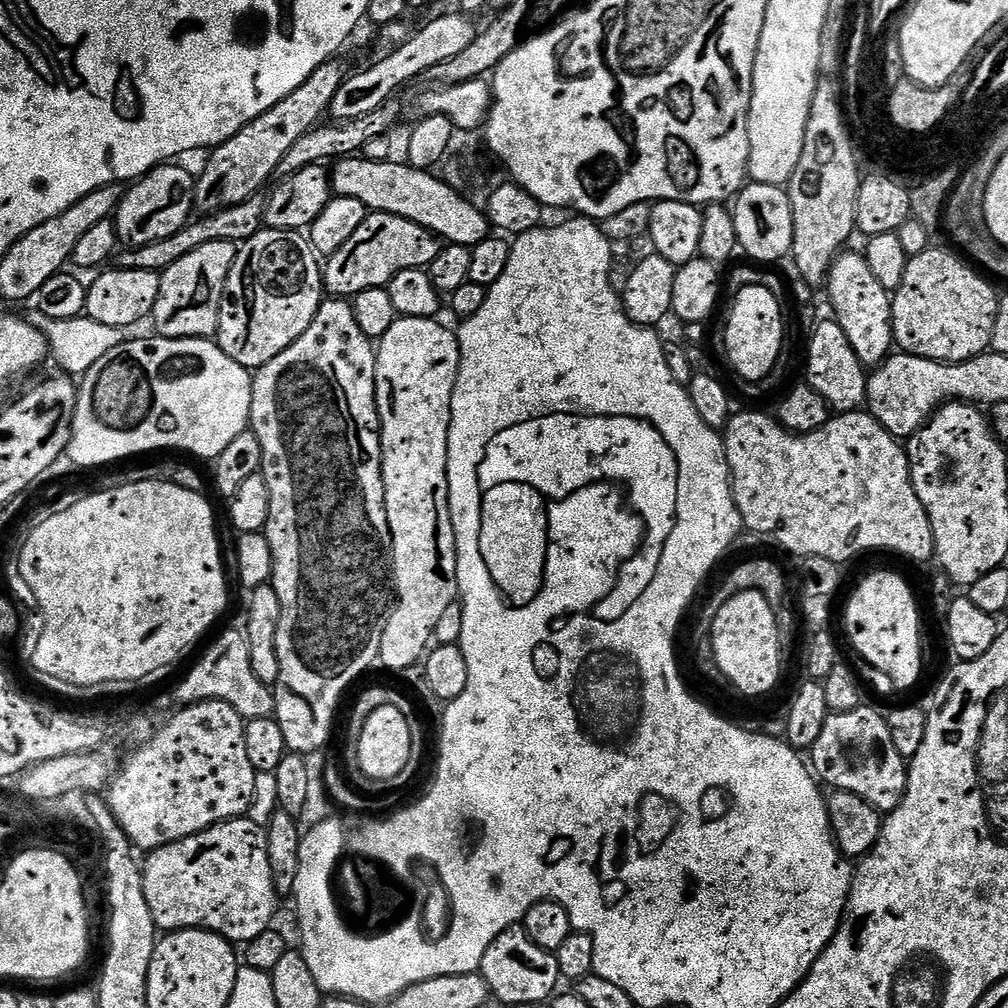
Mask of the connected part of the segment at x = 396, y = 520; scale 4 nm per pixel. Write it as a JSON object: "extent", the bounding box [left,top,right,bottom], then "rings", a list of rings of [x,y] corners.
{"extent":[376,317,460,672],"rings":[[[399,317],[376,348],[376,405],[380,415],[382,478],[390,537],[390,576],[394,581],[394,607],[384,626],[379,663],[392,672],[421,663],[433,643],[434,626],[438,626],[442,613],[458,600],[456,535],[448,509],[448,435],[452,421],[450,402],[460,365],[460,342],[453,329],[451,332],[438,321]]]}

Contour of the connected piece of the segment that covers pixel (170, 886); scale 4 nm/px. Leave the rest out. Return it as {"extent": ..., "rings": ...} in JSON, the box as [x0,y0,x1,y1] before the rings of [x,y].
{"extent":[142,820,278,946],"rings":[[[224,820],[205,832],[156,848],[147,853],[146,859],[148,861],[142,864],[144,892],[157,929],[170,933],[202,928],[205,932],[218,933],[233,945],[243,946],[273,927],[272,915],[276,912],[278,893],[272,886],[268,834],[253,820]]]}

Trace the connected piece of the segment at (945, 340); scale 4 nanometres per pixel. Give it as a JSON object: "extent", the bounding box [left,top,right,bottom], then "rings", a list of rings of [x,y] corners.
{"extent":[891,246,998,364],"rings":[[[936,246],[909,259],[902,282],[891,293],[892,338],[901,353],[939,364],[961,364],[991,349],[998,292],[964,260]]]}

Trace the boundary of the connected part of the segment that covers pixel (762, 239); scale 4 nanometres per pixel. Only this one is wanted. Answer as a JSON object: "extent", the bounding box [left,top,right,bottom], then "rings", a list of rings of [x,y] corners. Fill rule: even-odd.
{"extent":[732,183,794,266],"rings":[[[745,183],[740,192],[734,197],[732,208],[734,230],[738,230],[738,245],[748,256],[764,266],[772,266],[775,260],[789,255],[794,238],[794,214],[790,206],[787,191],[779,184]]]}

